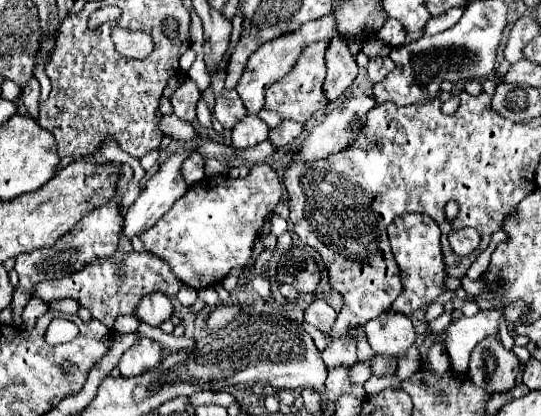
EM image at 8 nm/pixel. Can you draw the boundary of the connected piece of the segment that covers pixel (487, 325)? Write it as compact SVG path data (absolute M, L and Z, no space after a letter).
M502 309L480 311L474 317L452 319L444 331L444 345L452 363L452 371L466 373L472 349L486 337L498 335Z

